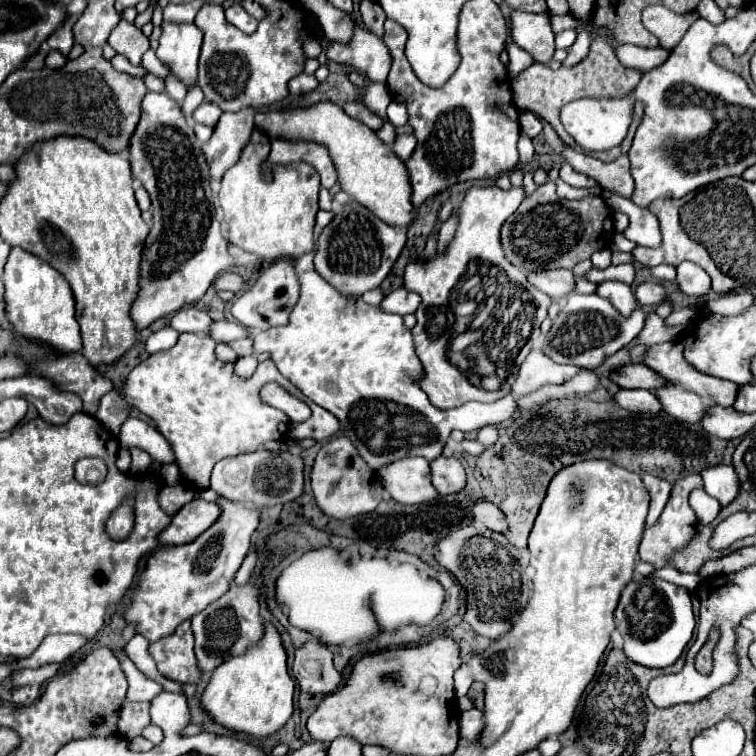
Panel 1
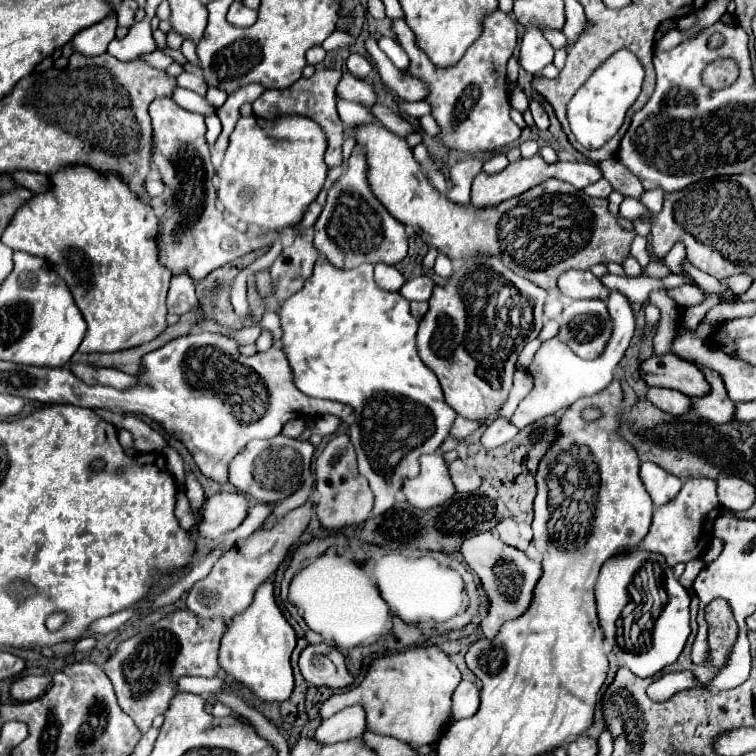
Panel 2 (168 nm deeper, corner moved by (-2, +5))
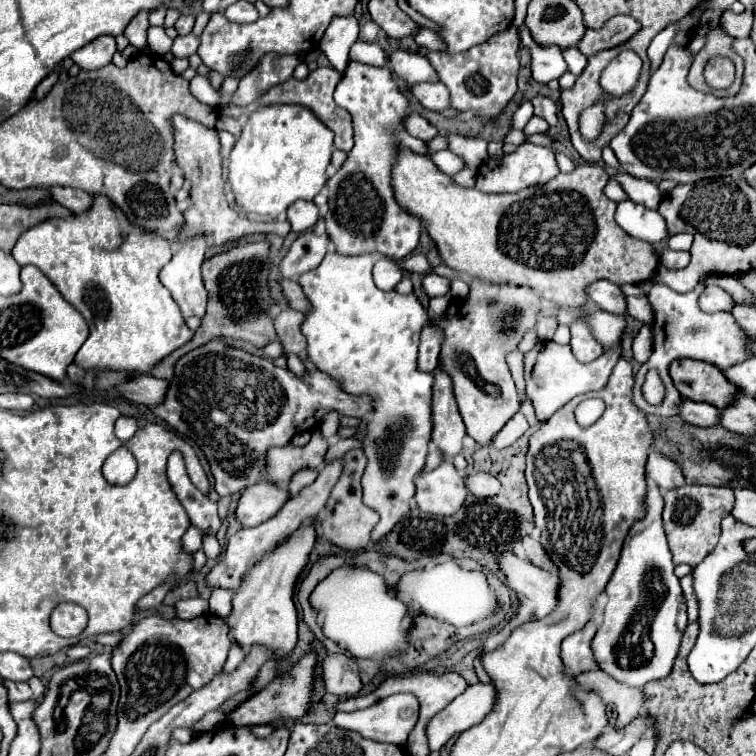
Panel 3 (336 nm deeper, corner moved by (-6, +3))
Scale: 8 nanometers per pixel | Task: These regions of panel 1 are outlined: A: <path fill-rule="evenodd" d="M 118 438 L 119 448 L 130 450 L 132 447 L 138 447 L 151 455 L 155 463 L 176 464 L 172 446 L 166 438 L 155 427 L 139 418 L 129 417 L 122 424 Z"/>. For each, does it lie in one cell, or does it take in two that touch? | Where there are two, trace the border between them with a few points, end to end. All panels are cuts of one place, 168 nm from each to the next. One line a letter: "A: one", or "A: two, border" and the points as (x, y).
A: one

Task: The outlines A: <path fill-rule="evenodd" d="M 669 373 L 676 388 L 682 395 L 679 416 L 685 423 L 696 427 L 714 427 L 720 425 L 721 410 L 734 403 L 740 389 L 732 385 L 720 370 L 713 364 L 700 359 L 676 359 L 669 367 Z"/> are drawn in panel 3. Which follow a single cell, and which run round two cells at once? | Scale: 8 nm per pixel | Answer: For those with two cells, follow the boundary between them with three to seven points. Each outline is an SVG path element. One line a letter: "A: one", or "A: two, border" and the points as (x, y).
A: two, border (682, 399), (707, 401), (720, 410)

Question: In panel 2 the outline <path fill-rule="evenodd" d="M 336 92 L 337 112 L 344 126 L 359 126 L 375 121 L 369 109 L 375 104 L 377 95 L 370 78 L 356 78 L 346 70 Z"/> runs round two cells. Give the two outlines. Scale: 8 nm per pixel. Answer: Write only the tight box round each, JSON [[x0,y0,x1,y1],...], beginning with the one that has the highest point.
[[336,71,376,109],[336,97,375,126]]

